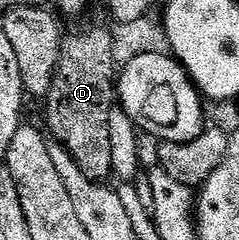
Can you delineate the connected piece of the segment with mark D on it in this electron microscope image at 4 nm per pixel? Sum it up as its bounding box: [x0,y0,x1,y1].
[44,25,116,182]

